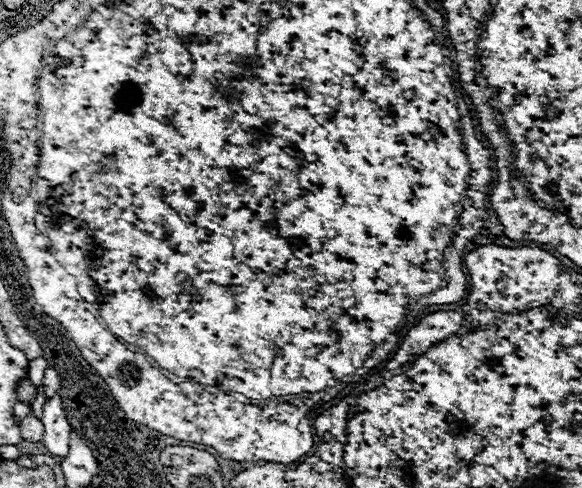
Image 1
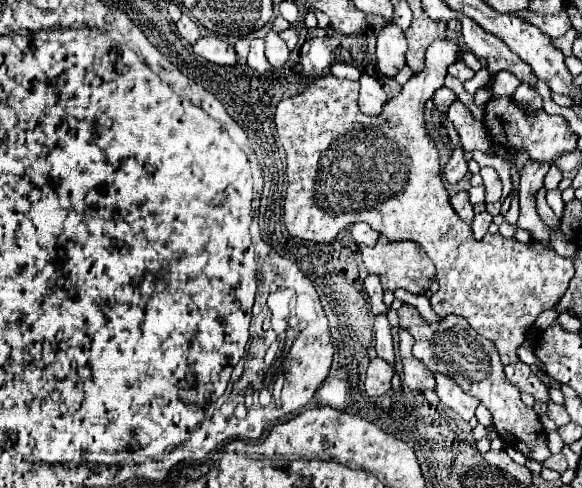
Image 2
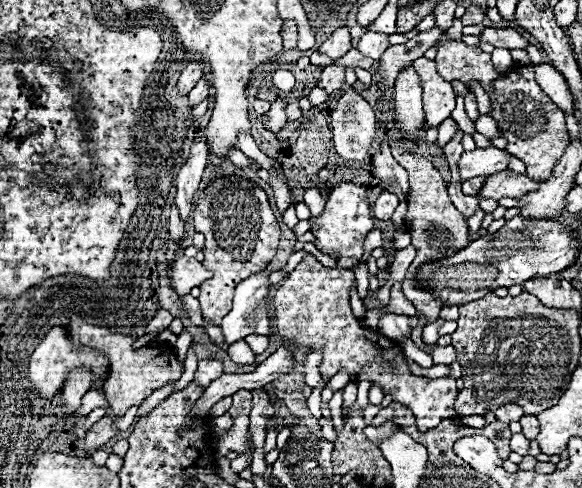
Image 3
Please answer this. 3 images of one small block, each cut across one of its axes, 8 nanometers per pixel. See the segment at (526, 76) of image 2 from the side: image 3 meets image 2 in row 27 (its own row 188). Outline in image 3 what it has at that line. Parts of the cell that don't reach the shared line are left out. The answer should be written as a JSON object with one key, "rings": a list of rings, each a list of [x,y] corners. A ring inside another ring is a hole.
{"rings":[[[476,176],[476,178],[472,178],[472,180],[464,180],[462,192],[468,194],[468,196],[476,196],[476,194],[480,192],[482,184],[484,184],[484,176]]]}

